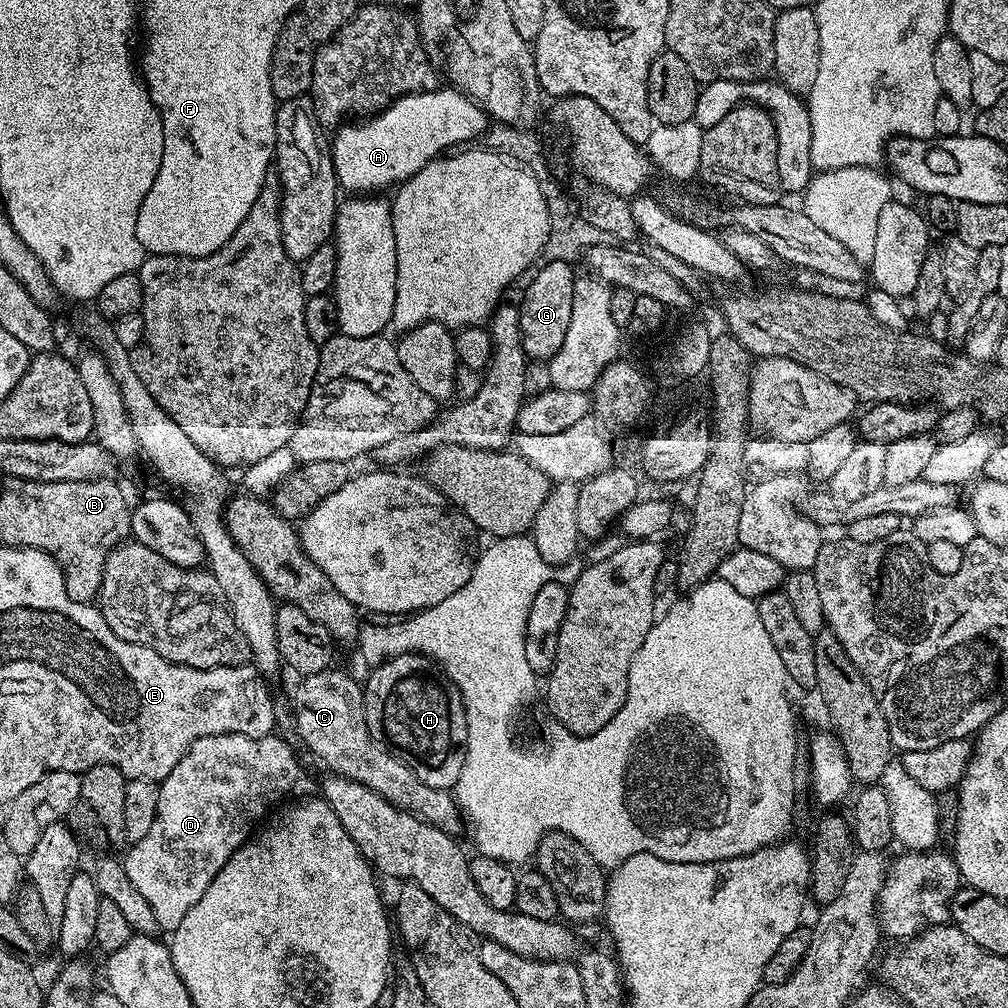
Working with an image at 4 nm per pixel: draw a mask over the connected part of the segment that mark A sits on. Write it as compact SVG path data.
M452 86L447 87L399 96L383 112L375 113L363 122L348 122L337 127L332 148L330 144L337 185L343 191L345 188L348 194L368 194L388 187L391 189L418 174L422 166L437 156L457 146L467 145L472 142L467 140L475 136L483 137L490 127L488 113L463 92Z

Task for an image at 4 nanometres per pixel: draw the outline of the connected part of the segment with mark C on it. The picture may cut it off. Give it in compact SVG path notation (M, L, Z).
M339 667L327 668L325 672L319 672L313 676L303 677L299 681L296 693L291 693L292 713L296 715L295 735L328 767L329 773L345 776L354 782L362 782L374 794L386 798L394 806L398 806L404 812L409 812L420 820L434 825L435 828L451 829L451 824L458 820L458 809L456 807L455 795L447 788L435 788L426 786L410 766L406 766L396 757L396 753L389 750L377 737L373 736L370 726L366 722L364 713L364 690L361 681L339 672Z

